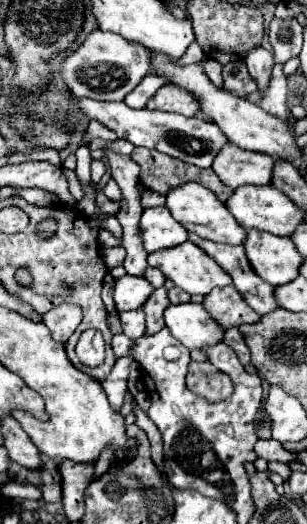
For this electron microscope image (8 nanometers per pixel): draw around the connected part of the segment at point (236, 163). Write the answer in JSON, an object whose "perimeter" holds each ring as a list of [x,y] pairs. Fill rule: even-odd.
{"perimeter":[[[227,143],[213,161],[213,171],[231,189],[241,185],[271,185],[275,161],[269,155],[239,149]]]}

